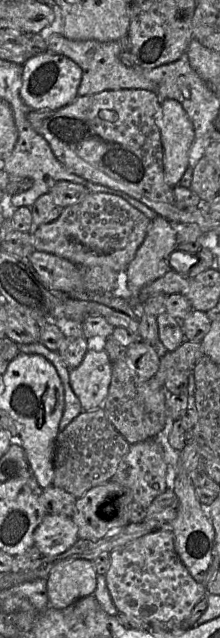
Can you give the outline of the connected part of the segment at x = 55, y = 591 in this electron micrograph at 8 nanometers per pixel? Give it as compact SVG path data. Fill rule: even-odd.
M68 558L59 562L47 577L48 607L65 609L93 595L97 575L93 561Z

